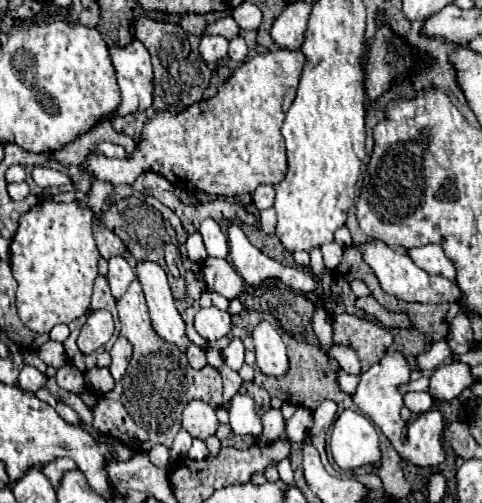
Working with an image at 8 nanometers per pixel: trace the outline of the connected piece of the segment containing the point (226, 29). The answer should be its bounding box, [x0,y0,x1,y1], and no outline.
[203,16,239,40]

